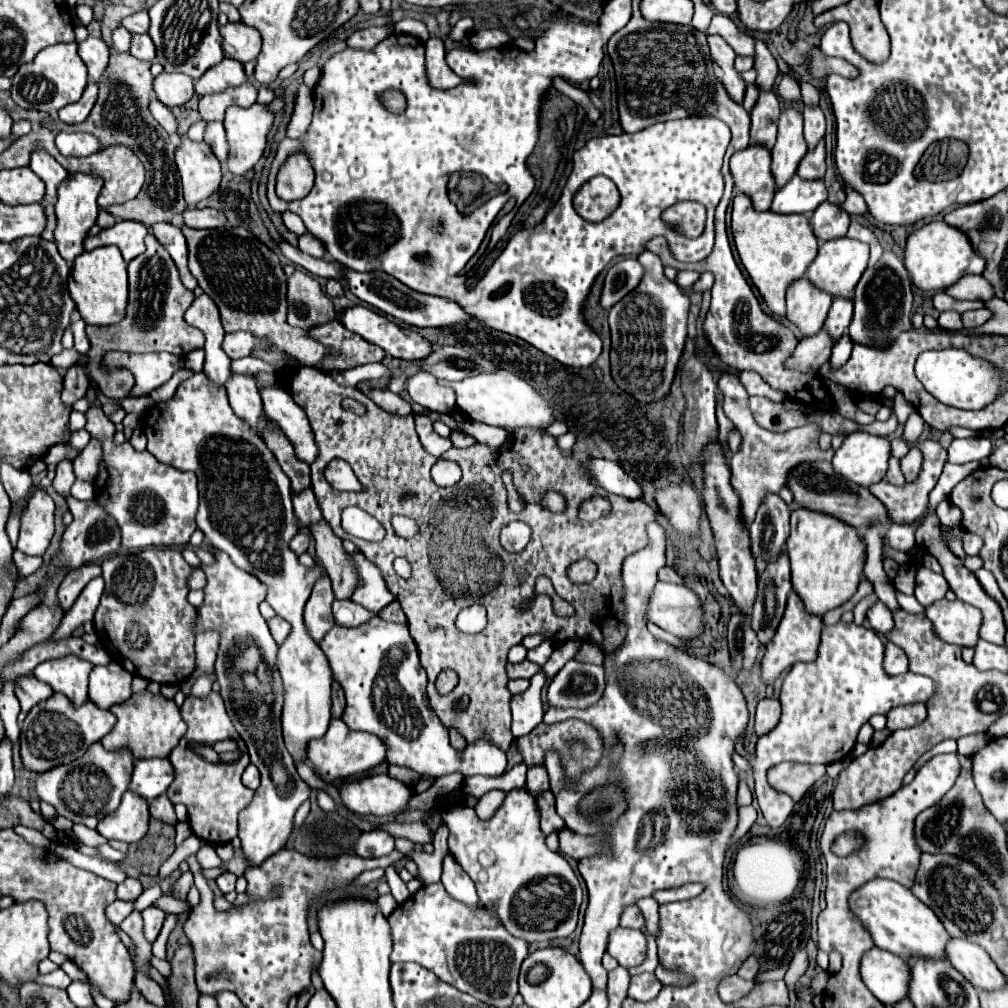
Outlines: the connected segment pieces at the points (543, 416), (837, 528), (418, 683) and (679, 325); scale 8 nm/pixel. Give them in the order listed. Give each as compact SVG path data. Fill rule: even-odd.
M502 369L480 373L476 377L466 377L464 381L458 383L444 383L444 381L440 383L450 385L456 391L456 409L472 421L480 421L496 427L510 427L510 429L520 429L520 427L544 429L554 421L552 409L530 385L524 379Z
M798 507L790 519L788 557L792 565L792 589L800 595L808 613L824 615L856 593L864 575L866 543L852 525L848 527L848 523L836 517Z
M372 617L372 621L358 627L334 625L319 646L330 661L334 679L342 685L346 695L344 723L354 731L368 731L380 737L380 741L388 745L388 763L408 767L418 775L430 775L434 779L448 773L496 777L505 772L506 754L488 737L468 743L464 751L456 751L450 745L448 729L428 705L426 671L418 661L418 649L406 625L388 623L380 617Z
M644 251L638 261L644 265L644 281L620 299L608 315L612 331L612 351L610 351L610 369L614 383L636 397L640 403L664 401L670 393L672 381L678 371L678 363L686 343L686 321L690 299L674 283L668 281L662 273L662 261L656 253Z

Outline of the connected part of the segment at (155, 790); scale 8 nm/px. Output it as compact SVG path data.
M136 759L130 789L144 799L156 799L172 785L174 777L168 759Z

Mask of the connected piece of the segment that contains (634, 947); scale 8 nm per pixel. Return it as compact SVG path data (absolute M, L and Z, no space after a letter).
M618 927L608 941L608 953L624 967L638 967L646 959L648 941L642 931Z

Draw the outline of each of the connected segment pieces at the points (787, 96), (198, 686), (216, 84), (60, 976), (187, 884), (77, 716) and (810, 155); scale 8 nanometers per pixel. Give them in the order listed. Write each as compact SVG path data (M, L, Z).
M784 74L782 81L778 83L778 93L782 95L784 101L800 101L801 90L797 81L794 81L789 75Z
M202 673L196 677L196 683L192 687L192 695L196 697L204 697L208 695L208 691L212 689L212 683L216 681L216 675L214 673Z
M224 59L220 61L220 65L214 65L212 69L208 69L208 73L204 73L204 77L200 77L194 83L194 91L198 95L208 95L208 93L224 91L226 87L232 87L232 85L242 85L244 81L246 81L246 75L244 75L242 63L238 63L236 59Z
M58 967L56 971L52 971L52 973L46 973L46 975L42 975L42 973L38 973L38 977L34 979L34 983L38 983L38 985L50 985L50 987L58 987L58 989L66 989L68 985L70 985L70 977Z
M190 871L182 873L182 877L180 877L180 879L178 879L178 881L176 881L176 883L172 886L172 890L169 895L174 897L175 899L186 901L188 891L190 891L192 883L194 883L194 879L192 879L192 873L190 873Z
M54 693L46 701L34 705L26 715L20 733L20 755L28 769L40 773L62 763L72 763L86 751L88 745L100 741L116 723L108 709L100 709L90 699L84 705L72 705L62 693Z
M820 141L820 143L816 145L816 149L812 149L812 151L808 151L808 153L804 155L804 159L800 161L796 173L798 173L802 179L822 179L822 177L824 177L824 171L826 171L824 155L826 155L826 151L824 151L824 141Z

